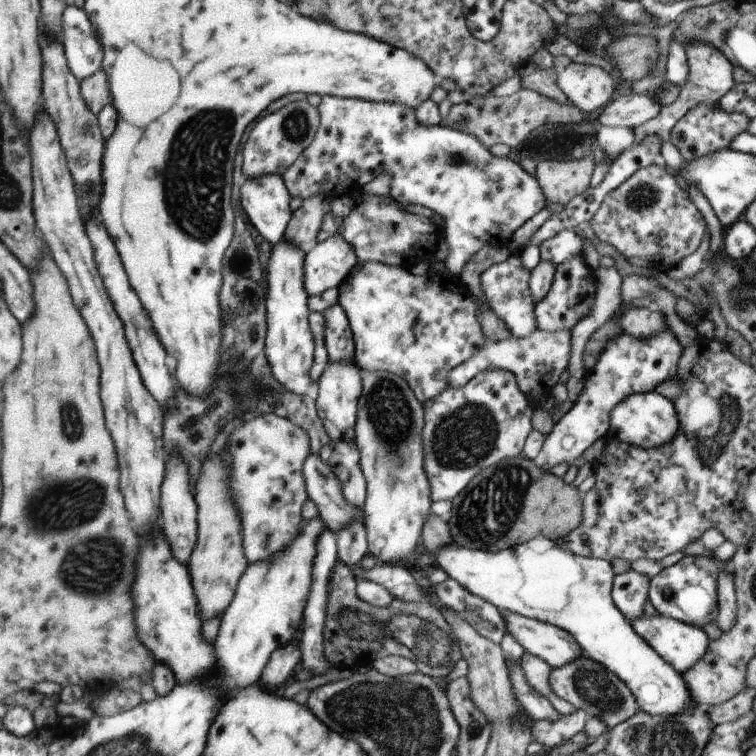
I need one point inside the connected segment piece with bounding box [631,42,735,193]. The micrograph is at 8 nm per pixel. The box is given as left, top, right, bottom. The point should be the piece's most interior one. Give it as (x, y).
(709, 77)

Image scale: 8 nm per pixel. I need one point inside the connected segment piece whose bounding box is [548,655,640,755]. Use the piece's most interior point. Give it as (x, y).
(588, 686)

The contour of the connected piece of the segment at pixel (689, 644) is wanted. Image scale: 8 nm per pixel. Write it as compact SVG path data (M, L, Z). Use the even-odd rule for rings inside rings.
M643 614L637 620L631 620L633 632L637 633L644 641L646 641L661 657L666 660L677 672L683 674L685 670L689 670L693 664L699 662L708 650L710 640L700 628L677 622L673 618L667 618L663 614L653 614L648 616Z

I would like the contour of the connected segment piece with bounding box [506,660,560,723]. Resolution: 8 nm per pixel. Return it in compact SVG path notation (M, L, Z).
M506 661L508 669L508 677L511 681L512 691L515 693L516 699L523 706L524 711L528 714L531 721L549 720L555 722L560 714L553 710L550 702L541 694L537 694L527 682L521 672L519 664L509 664Z

